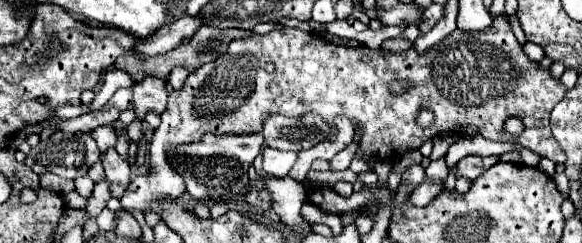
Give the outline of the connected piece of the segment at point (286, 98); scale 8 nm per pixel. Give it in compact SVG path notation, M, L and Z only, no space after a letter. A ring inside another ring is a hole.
M498 16L494 18L492 26L488 26L482 32L462 32L454 30L454 34L446 36L440 44L432 46L424 54L418 54L414 48L392 54L386 50L370 50L366 46L360 48L346 48L336 46L332 42L326 42L320 38L318 32L304 32L298 28L282 28L272 30L264 36L250 36L250 38L238 38L230 44L228 52L214 62L200 66L198 70L190 72L188 80L180 90L174 90L168 98L168 106L162 112L162 124L154 130L154 138L150 142L150 166L152 172L146 176L136 176L128 184L122 206L126 208L138 208L146 212L148 206L160 206L168 198L182 196L186 192L184 180L180 174L172 170L172 166L166 160L166 148L174 148L186 142L196 142L202 138L204 132L212 134L238 134L238 132L260 132L262 122L266 120L268 112L278 112L282 116L302 116L306 112L316 112L326 122L334 122L338 114L348 116L354 124L362 124L364 136L360 142L360 148L356 152L356 158L374 158L374 160L392 160L408 150L416 150L422 146L424 140L434 138L442 132L454 132L456 136L484 136L488 140L496 142L518 142L540 156L564 164L566 154L560 150L560 144L550 132L550 112L552 108L566 96L566 88L558 78L550 74L550 68L542 68L538 62L530 60L522 46L518 44L510 24ZM272 62L274 72L266 72L264 66ZM396 78L410 80L414 88L410 88L404 94L390 94L388 84ZM422 108L434 112L434 126L428 130L422 130L416 124L416 112ZM516 116L522 120L524 130L520 134L508 134L504 130L504 122Z

